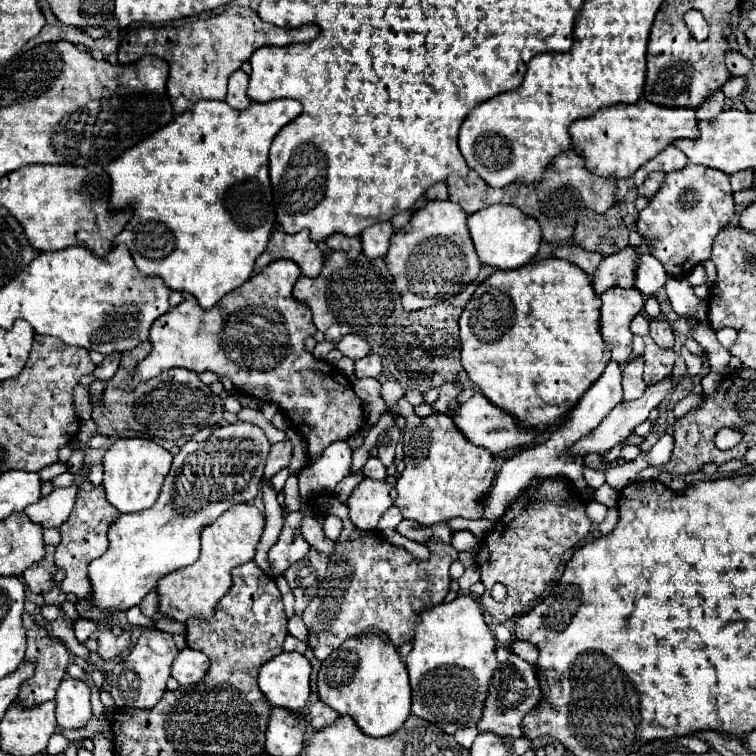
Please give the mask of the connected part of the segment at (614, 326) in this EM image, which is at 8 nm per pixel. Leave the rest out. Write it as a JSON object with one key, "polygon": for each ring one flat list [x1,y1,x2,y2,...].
{"polygon":[[611,288,601,294,601,334,607,342,611,358,619,364,631,358,631,320,643,310,643,296,635,288]]}

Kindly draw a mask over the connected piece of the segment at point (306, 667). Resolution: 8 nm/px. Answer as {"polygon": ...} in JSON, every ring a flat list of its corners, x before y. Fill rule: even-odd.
{"polygon":[[281,652,259,670,259,688,273,708,299,712,309,700,311,664,299,652]]}

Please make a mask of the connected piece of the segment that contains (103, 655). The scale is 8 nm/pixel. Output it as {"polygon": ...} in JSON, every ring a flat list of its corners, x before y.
{"polygon":[[111,632,107,636,97,636,99,648,97,654,101,660,111,660,119,656,129,646,129,632,123,632,121,636,113,636]]}

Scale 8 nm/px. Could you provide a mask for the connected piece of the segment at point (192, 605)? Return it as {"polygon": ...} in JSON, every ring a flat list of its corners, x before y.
{"polygon":[[237,504,221,514,213,524,209,524,201,534,201,556,193,566,175,570,161,578,157,584,159,594,159,614,185,622,187,618,211,618,215,604,231,588,231,570,241,566,255,556,255,546,263,534,265,518,251,504]]}

